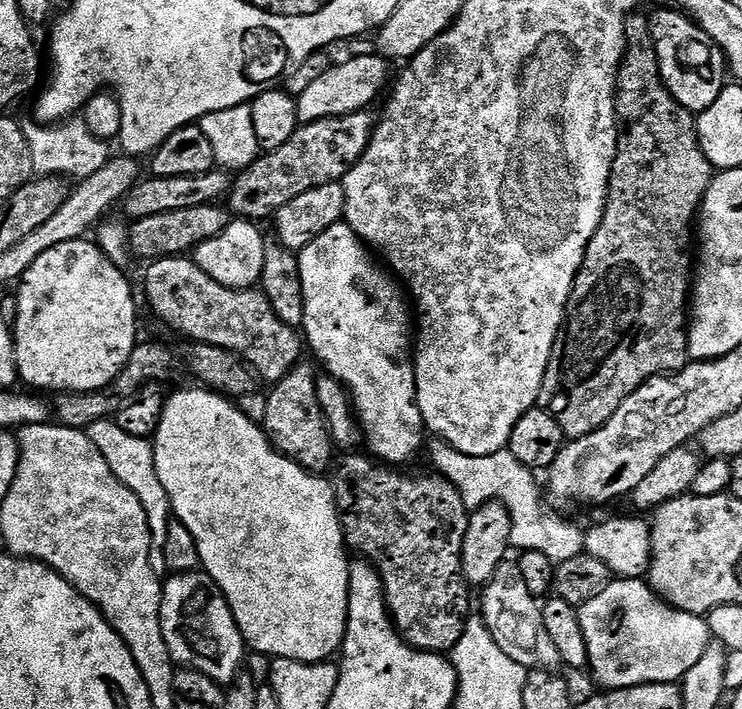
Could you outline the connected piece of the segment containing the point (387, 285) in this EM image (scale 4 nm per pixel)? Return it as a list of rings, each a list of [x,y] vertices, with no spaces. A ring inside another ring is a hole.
[[[347,222],[330,226],[330,230],[322,230],[322,234],[314,238],[314,242],[300,249],[298,259],[302,294],[306,302],[302,336],[307,347],[308,344],[312,347],[319,367],[348,389],[366,444],[368,440],[367,451],[385,465],[407,465],[404,463],[414,459],[416,451],[425,447],[426,429],[416,401],[416,366],[412,337],[414,316],[410,311],[405,289],[381,267],[368,245]]]

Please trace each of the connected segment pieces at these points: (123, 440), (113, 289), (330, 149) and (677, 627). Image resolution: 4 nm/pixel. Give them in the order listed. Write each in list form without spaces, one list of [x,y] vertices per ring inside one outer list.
[[[115,419],[94,422],[94,426],[90,426],[86,431],[90,442],[94,442],[94,446],[98,446],[102,458],[106,458],[106,466],[110,466],[110,470],[114,470],[117,478],[127,488],[134,490],[138,502],[142,502],[142,510],[146,510],[146,522],[150,526],[150,538],[152,539],[150,566],[157,574],[167,573],[168,567],[164,557],[164,547],[166,546],[168,521],[172,516],[172,504],[158,478],[158,470],[154,462],[154,450],[152,449],[153,441],[151,439],[133,438],[131,434],[126,434],[126,430],[121,430],[117,426]]]
[[[88,238],[71,240],[70,242],[62,242],[58,246],[54,246],[50,250],[46,250],[46,254],[42,254],[30,266],[30,270],[26,270],[26,274],[21,276],[18,281],[18,289],[15,293],[17,300],[17,318],[14,325],[14,339],[16,342],[16,370],[21,381],[24,380],[29,384],[27,387],[32,390],[40,390],[36,388],[45,388],[51,394],[59,394],[61,392],[89,392],[90,390],[98,390],[102,386],[106,386],[112,381],[117,374],[126,367],[130,354],[135,350],[138,337],[136,337],[136,296],[132,293],[132,288],[128,285],[128,280],[124,277],[125,269],[121,265],[110,262],[110,258],[106,258],[106,254],[100,249],[99,244]]]
[[[363,110],[348,113],[345,116],[326,117],[318,121],[301,123],[300,127],[294,130],[294,134],[290,134],[290,139],[283,146],[278,146],[278,150],[264,152],[249,168],[245,168],[233,179],[232,188],[226,197],[226,207],[229,213],[241,220],[271,221],[276,212],[282,210],[282,206],[286,206],[286,202],[294,202],[294,198],[306,194],[306,190],[341,183],[344,175],[356,165],[358,158],[362,158],[372,137],[372,131],[376,129],[377,117],[371,116],[370,113],[371,111]]]
[[[613,579],[598,598],[579,605],[578,611],[586,638],[588,668],[604,690],[679,682],[710,643],[705,617],[672,607],[643,579]]]

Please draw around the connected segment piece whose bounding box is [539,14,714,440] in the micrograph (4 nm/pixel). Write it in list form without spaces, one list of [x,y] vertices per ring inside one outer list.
[[[630,14],[624,23],[624,57],[620,59],[620,69],[616,75],[616,123],[618,135],[616,137],[616,157],[614,166],[610,170],[610,182],[608,183],[608,197],[604,203],[602,222],[590,238],[588,249],[584,252],[582,266],[576,275],[576,281],[572,287],[572,293],[568,299],[568,311],[565,315],[560,332],[550,354],[550,362],[546,366],[546,374],[542,378],[539,403],[562,426],[565,437],[568,440],[577,440],[586,434],[594,434],[610,418],[614,418],[614,410],[638,390],[650,378],[655,376],[667,376],[674,372],[681,372],[690,362],[688,354],[688,329],[686,327],[690,316],[686,309],[690,304],[690,289],[694,279],[694,260],[688,257],[688,251],[694,248],[694,225],[698,220],[700,203],[704,200],[706,190],[710,186],[714,169],[706,158],[706,154],[700,145],[700,131],[696,128],[696,116],[686,106],[682,106],[670,94],[668,87],[660,77],[658,66],[658,54],[654,50],[654,38],[650,38],[650,22],[648,16],[642,14]]]

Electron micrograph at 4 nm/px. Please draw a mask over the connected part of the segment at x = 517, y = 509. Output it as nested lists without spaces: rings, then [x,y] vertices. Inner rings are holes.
[[[433,437],[432,439],[429,439],[427,441],[426,453],[427,452],[428,452],[428,456],[431,460],[431,462],[435,466],[435,468],[433,468],[433,469],[439,475],[447,477],[447,479],[449,481],[451,481],[451,483],[453,485],[455,485],[455,487],[458,489],[460,495],[462,495],[463,504],[466,505],[466,507],[468,508],[468,510],[470,512],[475,511],[477,508],[481,508],[482,505],[485,504],[486,500],[498,500],[501,503],[504,503],[506,505],[508,511],[510,511],[510,518],[511,518],[511,542],[510,542],[510,546],[513,549],[516,549],[517,551],[520,551],[520,552],[521,551],[528,551],[528,550],[537,550],[538,553],[545,554],[546,558],[549,558],[549,560],[551,560],[552,564],[555,564],[555,565],[561,564],[562,562],[568,562],[570,559],[572,559],[574,557],[578,557],[578,556],[583,555],[583,552],[584,552],[584,532],[583,532],[583,529],[582,528],[579,529],[578,527],[574,526],[572,523],[566,522],[566,521],[562,520],[560,517],[547,512],[547,510],[543,507],[544,504],[546,505],[546,500],[545,500],[541,485],[539,488],[538,482],[535,478],[535,476],[537,476],[537,475],[531,469],[522,466],[522,464],[520,462],[518,462],[518,460],[516,458],[514,458],[512,452],[509,451],[508,449],[504,449],[502,451],[496,451],[492,455],[484,455],[484,456],[466,455],[466,454],[462,454],[458,450],[454,450],[454,448],[452,446],[450,446],[448,443],[446,443],[445,440],[442,440],[439,437]]]

